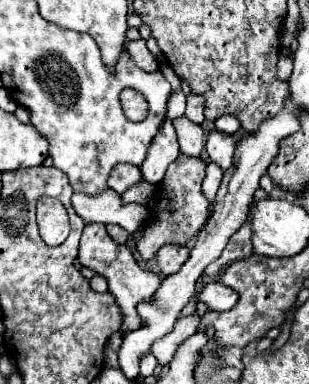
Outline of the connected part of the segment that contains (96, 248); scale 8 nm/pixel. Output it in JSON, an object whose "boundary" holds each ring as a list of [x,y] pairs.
{"boundary":[[[85,225],[83,229],[83,235],[81,235],[81,247],[79,247],[79,263],[87,269],[91,269],[93,273],[101,275],[107,279],[109,283],[109,293],[117,299],[117,305],[121,307],[125,319],[123,319],[123,327],[121,331],[125,329],[137,329],[137,303],[145,301],[145,299],[151,299],[155,289],[159,287],[159,281],[161,277],[157,273],[151,273],[151,271],[143,271],[137,261],[135,261],[135,255],[131,251],[129,245],[121,245],[121,243],[115,243],[109,233],[105,231],[105,225]]]}

